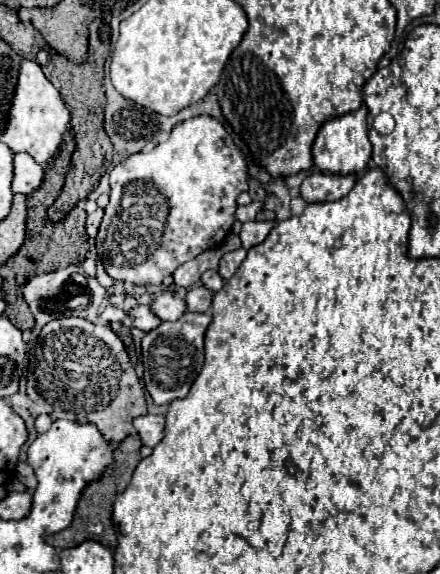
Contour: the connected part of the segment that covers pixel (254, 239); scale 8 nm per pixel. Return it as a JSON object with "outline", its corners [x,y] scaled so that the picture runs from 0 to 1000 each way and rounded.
{"outline":[[[582,383],[577,387],[555,387],[550,404],[545,404],[550,429],[564,436],[564,432],[591,425],[609,411],[618,394],[623,394],[623,387],[582,387]]]}

